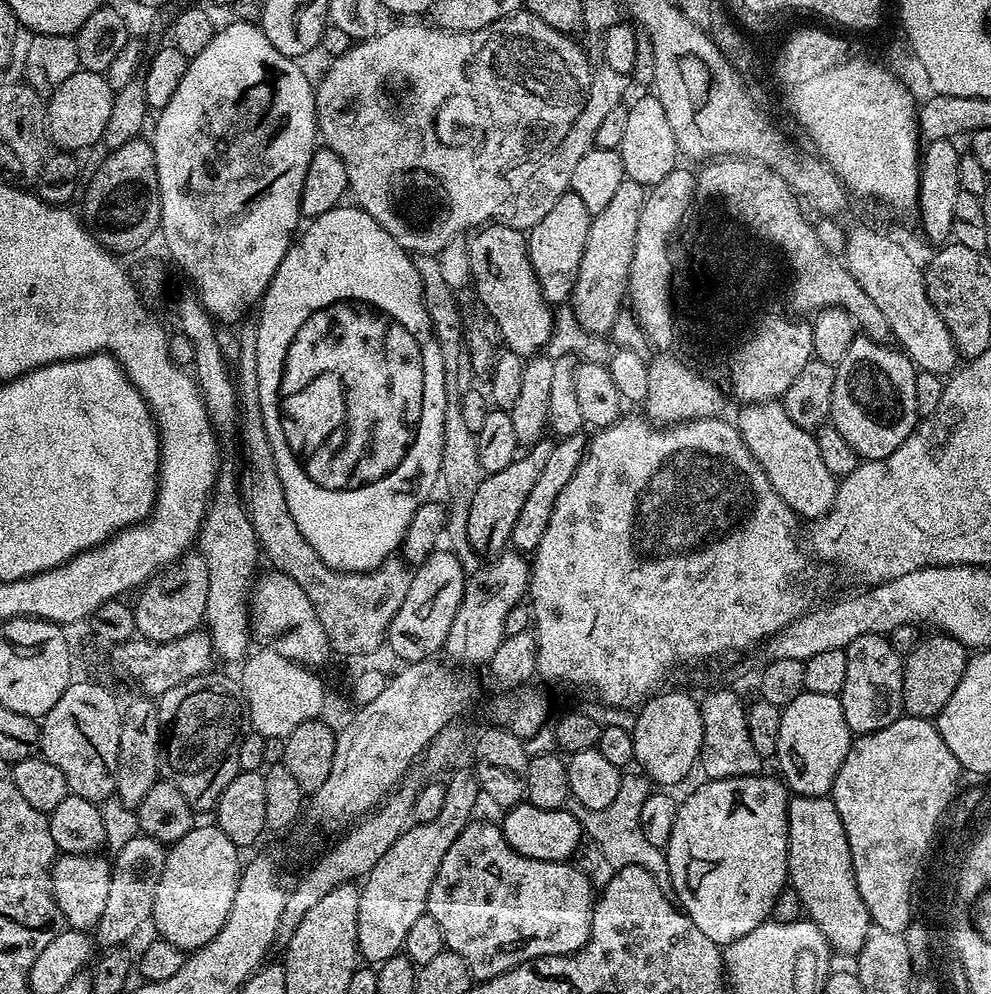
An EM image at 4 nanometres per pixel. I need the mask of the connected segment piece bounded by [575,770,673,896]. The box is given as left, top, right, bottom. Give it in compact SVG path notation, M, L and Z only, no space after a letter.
M632 771L621 775L618 794L614 802L610 802L610 806L606 806L603 810L577 807L575 814L580 819L581 829L586 833L587 839L589 836L596 843L597 850L604 855L606 863L612 864L613 869L642 866L642 870L650 870L650 874L654 874L658 890L662 890L662 894L672 896L672 879L665 849L650 846L650 842L646 842L646 834L642 834L642 805L654 790L654 785L647 776L639 771Z

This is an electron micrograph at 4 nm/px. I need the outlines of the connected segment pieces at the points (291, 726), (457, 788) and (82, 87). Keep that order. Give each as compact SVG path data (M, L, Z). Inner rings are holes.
M261 647L243 661L238 683L248 703L248 722L251 731L263 736L289 736L302 722L321 715L324 708L324 680L319 671L290 658L282 658L274 650Z
M471 767L459 768L451 773L453 776L444 784L446 803L434 822L409 826L398 842L394 842L394 846L390 846L390 850L386 850L386 854L374 862L359 885L356 950L363 959L365 956L369 960L365 960L369 965L379 966L403 949L410 926L414 926L414 922L427 913L428 891L434 882L434 874L438 874L438 866L442 866L442 858L446 858L446 850L454 846L454 838L458 838L458 834L462 834L464 827L474 819L472 811L476 803L482 800L480 783Z
M79 71L70 74L62 86L53 88L46 100L48 113L48 135L57 149L76 154L79 148L99 145L103 130L109 121L113 91L107 75L98 72Z

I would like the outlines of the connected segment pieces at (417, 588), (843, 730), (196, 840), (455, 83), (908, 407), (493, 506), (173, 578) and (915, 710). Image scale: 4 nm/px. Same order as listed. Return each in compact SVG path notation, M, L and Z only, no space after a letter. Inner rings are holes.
M451 550L433 552L412 572L410 590L406 590L406 602L402 602L398 614L394 614L386 641L387 647L392 647L393 654L400 662L413 664L435 657L436 651L439 653L443 649L454 622L454 614L458 614L465 583L464 568Z
M804 691L798 694L798 698L794 698L794 702L783 708L780 714L778 746L774 757L775 763L780 763L779 775L795 795L828 796L834 786L834 778L838 778L838 770L842 770L842 762L846 762L846 754L853 739L854 733L846 726L846 714L842 714L839 696Z
M201 823L192 828L186 838L171 845L164 858L162 878L158 878L158 890L154 894L154 910L151 923L156 924L159 939L172 943L185 954L191 954L197 948L206 946L222 930L226 918L230 914L230 906L234 906L234 890L238 890L240 873L242 871L241 849L236 847L215 823Z
M517 10L511 16L503 16L490 26L473 32L448 32L445 28L416 24L420 22L396 22L393 28L380 30L376 35L353 43L340 56L331 61L332 65L324 72L320 84L315 85L316 96L316 131L323 147L328 148L342 160L344 173L348 179L346 188L353 196L355 207L362 209L398 246L402 246L409 254L430 256L437 254L446 242L457 239L467 228L479 229L493 219L496 211L508 200L514 191L514 185L522 170L539 164L566 137L566 132L574 124L583 103L586 102L587 91L590 90L594 68L579 43L576 44L567 32L554 30L554 26L546 26L542 18L527 10ZM420 184L433 184L434 195L444 200L440 208L428 208L428 216L424 216L424 200L429 196L428 188L420 188Z
M857 335L850 350L846 350L846 358L836 365L830 424L846 438L861 461L881 460L894 454L918 423L918 369L899 347L888 346L876 343L868 335Z
M545 438L531 445L525 454L517 455L510 466L505 466L497 472L489 472L479 481L479 484L469 498L469 518L466 523L466 534L469 544L480 558L492 558L509 547L514 522L518 522L518 510L522 510L534 482L538 482L542 469L550 459L556 440Z
M189 550L185 552L184 555L176 561L174 566L169 566L157 572L156 575L153 576L152 579L149 580L143 588L139 589L137 596L140 597L137 598L136 604L134 603L134 607L132 608L132 613L134 614L134 618L136 619L137 633L139 633L139 635L145 640L153 640L155 644L161 644L162 642L170 642L171 640L177 640L178 638L182 638L186 634L190 634L191 632L197 631L197 629L199 629L201 625L204 624L204 615L206 614L206 594L209 590L210 570L206 570L206 558L198 550Z
M928 634L921 644L912 648L909 656L903 657L904 673L902 674L902 702L904 712L909 716L917 716L923 720L932 720L939 716L942 706L950 702L950 694L958 690L958 682L962 682L962 674L966 674L969 649L962 642L947 634Z

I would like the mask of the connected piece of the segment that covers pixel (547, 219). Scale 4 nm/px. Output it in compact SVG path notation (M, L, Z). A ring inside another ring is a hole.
M571 190L558 198L537 225L526 232L528 261L536 275L538 286L549 304L567 305L572 299L578 266L582 262L582 250L586 246L586 234L590 234L594 213Z

